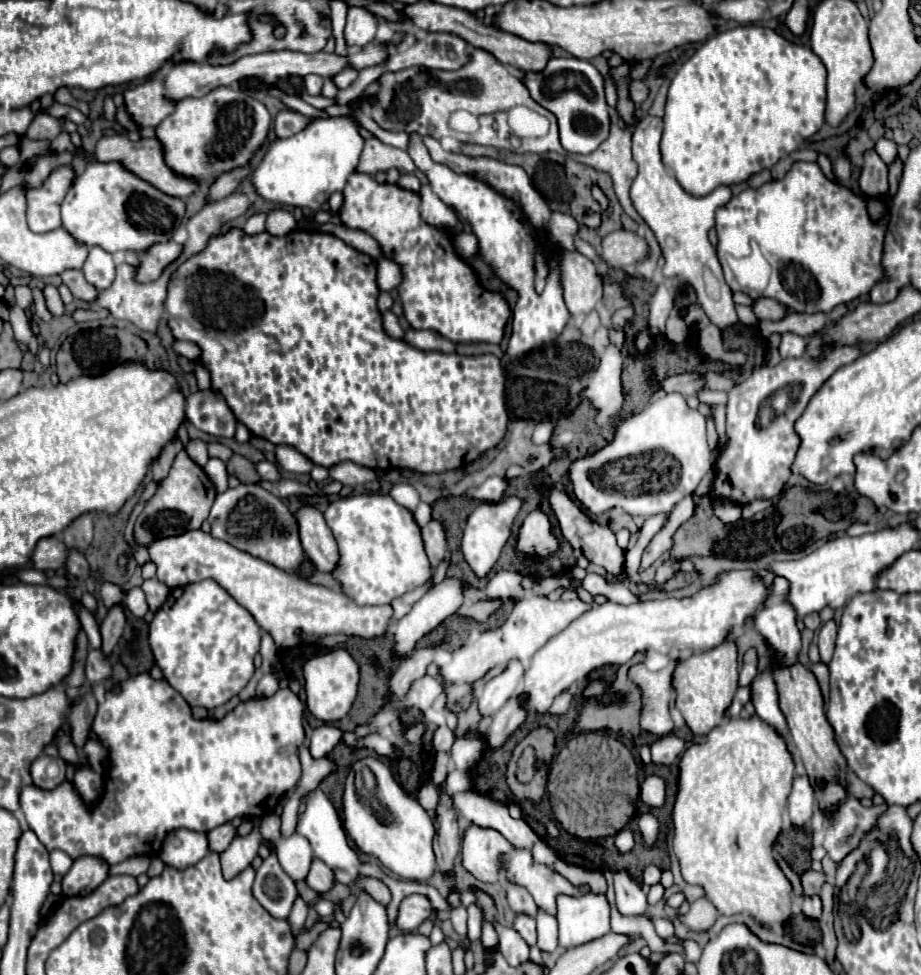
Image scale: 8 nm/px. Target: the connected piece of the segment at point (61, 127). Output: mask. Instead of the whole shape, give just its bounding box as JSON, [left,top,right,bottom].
[26,114,77,140]

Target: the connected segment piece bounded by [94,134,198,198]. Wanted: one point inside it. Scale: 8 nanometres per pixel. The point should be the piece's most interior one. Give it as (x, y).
(144, 158)

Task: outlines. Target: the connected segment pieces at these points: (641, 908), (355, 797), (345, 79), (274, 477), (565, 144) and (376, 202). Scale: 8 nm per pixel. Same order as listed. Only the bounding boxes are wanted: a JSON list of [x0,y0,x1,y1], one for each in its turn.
[[614,872,646,916],[344,756,436,882],[332,68,358,88],[256,460,280,482],[520,56,610,154],[340,172,510,344]]

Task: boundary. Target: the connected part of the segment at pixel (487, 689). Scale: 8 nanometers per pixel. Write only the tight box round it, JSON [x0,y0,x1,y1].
[478,660,524,716]

